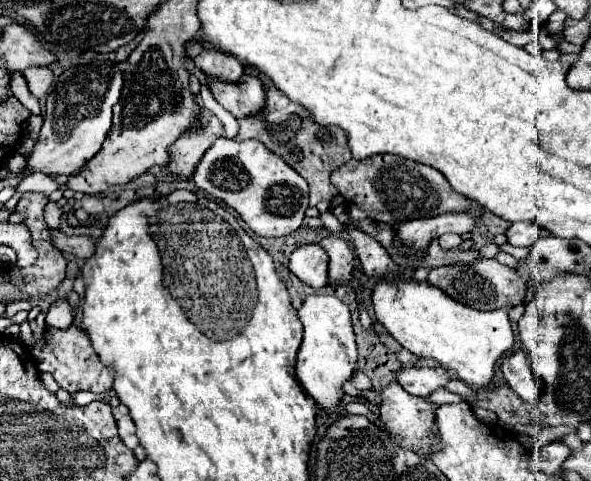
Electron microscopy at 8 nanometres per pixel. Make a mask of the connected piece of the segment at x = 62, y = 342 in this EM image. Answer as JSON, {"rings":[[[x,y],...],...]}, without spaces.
{"rings":[[[72,324],[66,330],[48,328],[46,348],[42,350],[42,354],[38,358],[38,370],[50,372],[54,376],[54,380],[58,382],[58,386],[68,390],[70,394],[80,392],[80,390],[90,390],[94,394],[102,394],[102,392],[112,390],[112,382],[114,382],[114,372],[98,360],[98,356],[94,354],[94,350],[90,346],[86,332],[82,332],[82,328],[76,324]]]}

